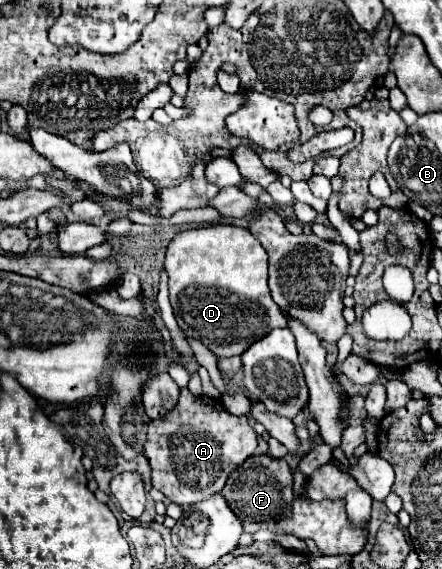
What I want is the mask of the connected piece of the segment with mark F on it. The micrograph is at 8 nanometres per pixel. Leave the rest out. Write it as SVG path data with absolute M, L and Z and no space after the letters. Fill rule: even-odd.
M267 454L251 456L243 466L235 468L229 474L227 484L221 494L227 500L229 508L239 516L245 532L255 534L257 530L271 530L273 534L287 534L283 530L277 530L275 526L277 518L291 516L291 506L295 500L293 476L285 460L271 460L271 456Z

